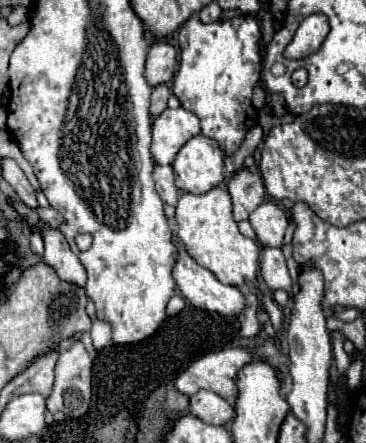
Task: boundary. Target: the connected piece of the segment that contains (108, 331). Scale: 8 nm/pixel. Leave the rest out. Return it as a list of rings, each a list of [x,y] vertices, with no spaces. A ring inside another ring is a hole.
[[[94,319],[90,335],[92,335],[92,341],[94,341],[96,349],[102,349],[102,347],[106,347],[106,345],[112,343],[112,327],[110,327],[108,321]]]

